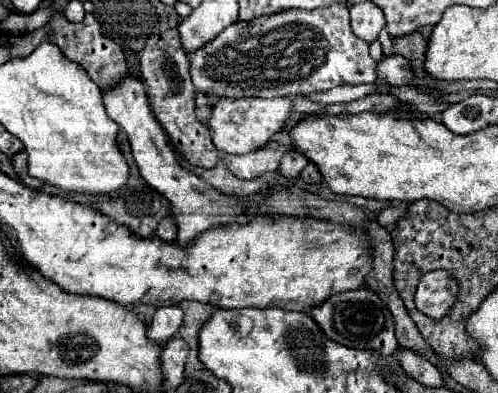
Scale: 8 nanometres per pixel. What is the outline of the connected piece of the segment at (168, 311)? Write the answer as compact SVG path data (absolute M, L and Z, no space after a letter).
M171 304L171 306L163 306L163 308L157 308L153 320L151 320L151 326L149 326L149 338L159 342L159 344L165 344L167 336L175 336L179 326L181 326L181 320L183 320L183 310L177 306L177 304Z

